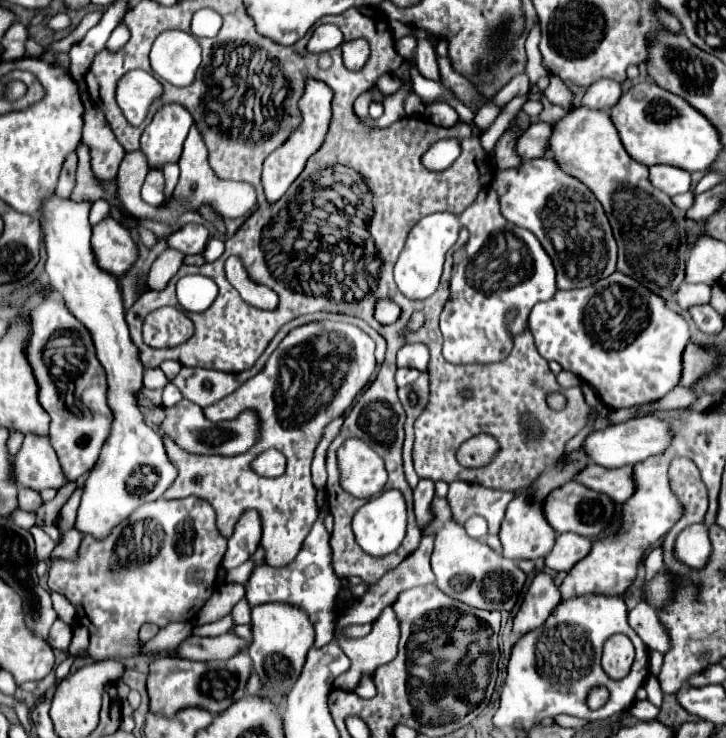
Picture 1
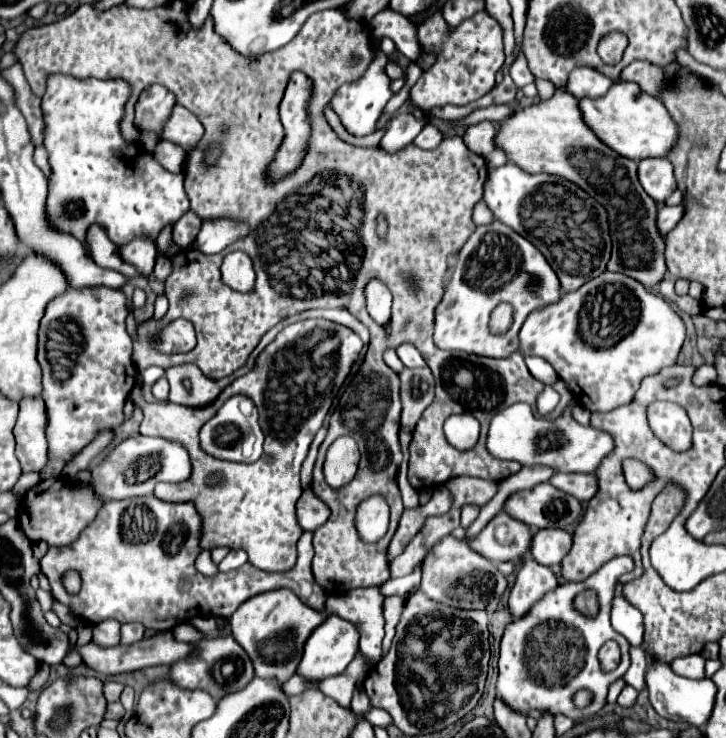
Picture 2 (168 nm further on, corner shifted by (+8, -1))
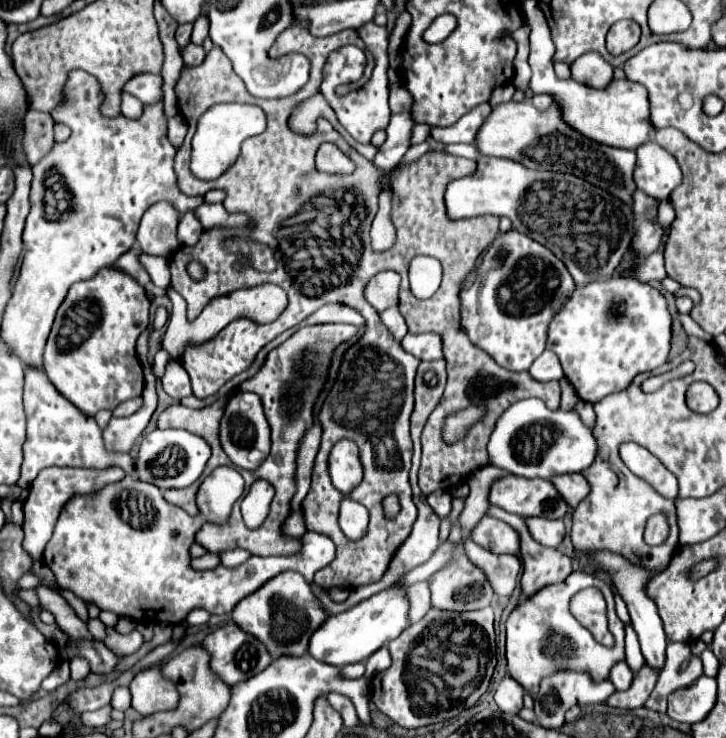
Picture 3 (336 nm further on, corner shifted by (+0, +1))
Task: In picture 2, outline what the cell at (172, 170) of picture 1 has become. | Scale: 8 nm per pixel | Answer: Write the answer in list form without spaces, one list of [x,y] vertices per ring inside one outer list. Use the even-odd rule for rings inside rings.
[[[160,139],[158,145],[156,145],[156,149],[154,149],[154,157],[156,157],[156,161],[158,161],[162,167],[166,167],[166,169],[170,169],[170,171],[182,169],[180,165],[182,165],[182,161],[184,161],[184,149],[182,149],[180,145],[172,143],[172,141]]]

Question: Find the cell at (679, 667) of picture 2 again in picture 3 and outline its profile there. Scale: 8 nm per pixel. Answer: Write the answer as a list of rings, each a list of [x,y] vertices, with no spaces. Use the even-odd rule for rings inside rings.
[[[670,643],[666,649],[666,665],[658,677],[658,683],[644,703],[648,709],[666,711],[666,695],[678,687],[688,687],[702,675],[702,663],[698,655],[692,655],[686,643]]]

